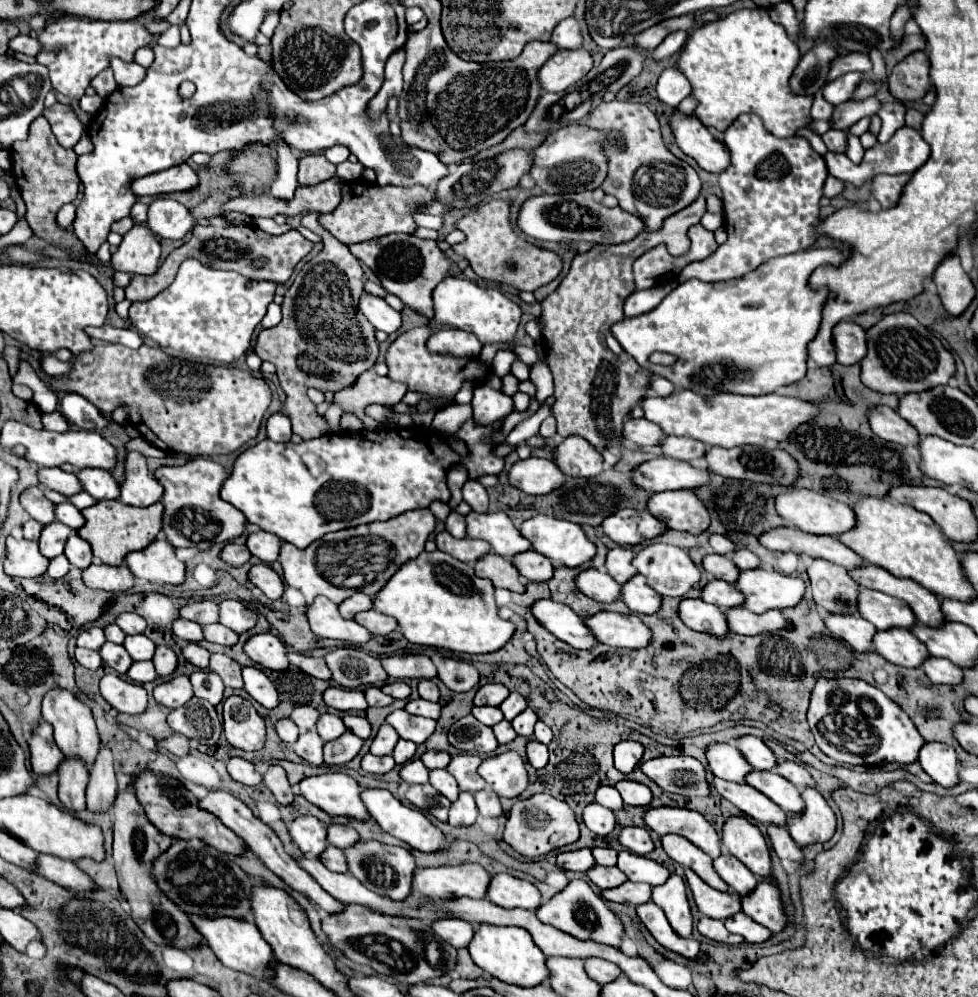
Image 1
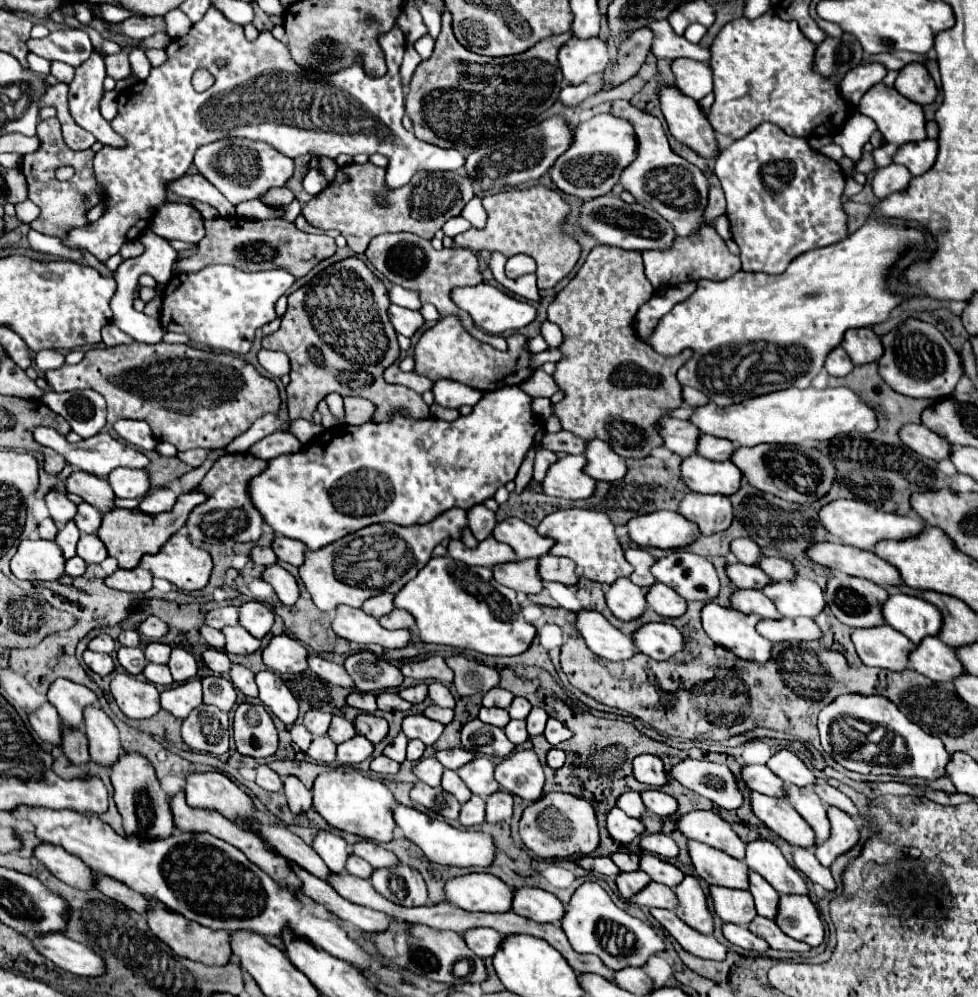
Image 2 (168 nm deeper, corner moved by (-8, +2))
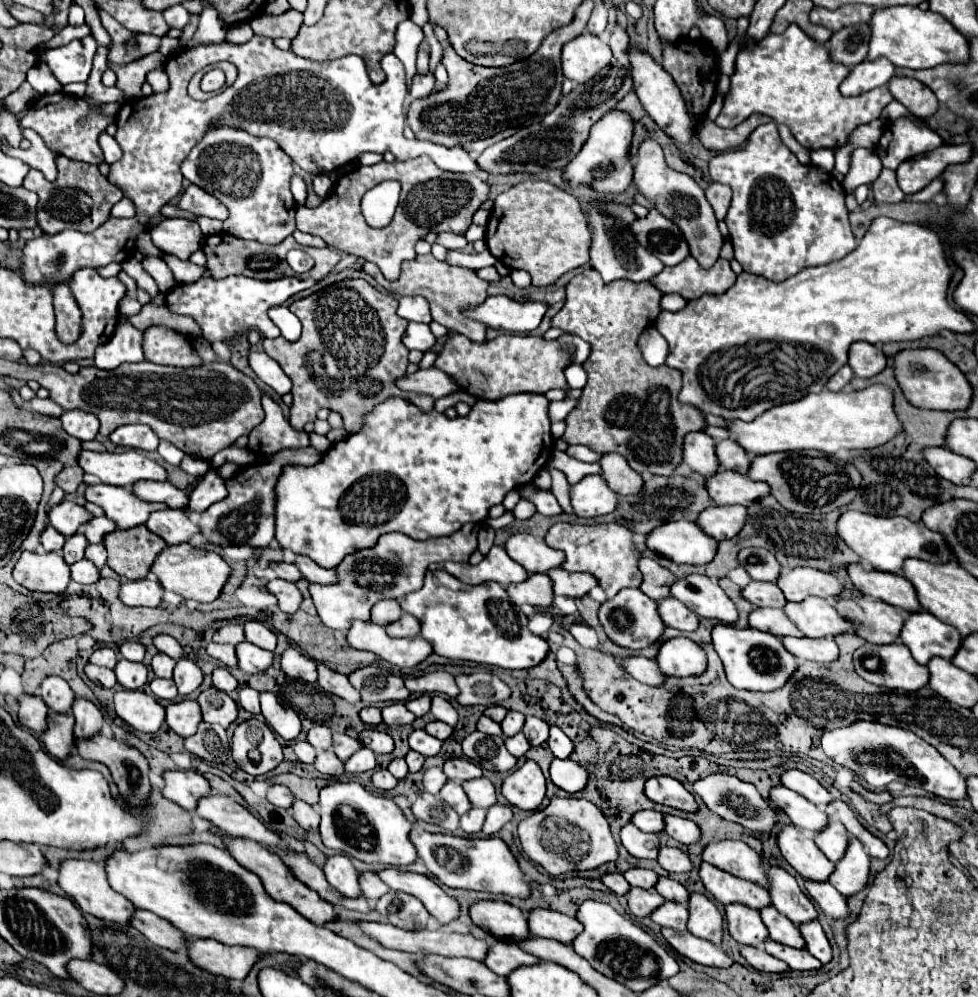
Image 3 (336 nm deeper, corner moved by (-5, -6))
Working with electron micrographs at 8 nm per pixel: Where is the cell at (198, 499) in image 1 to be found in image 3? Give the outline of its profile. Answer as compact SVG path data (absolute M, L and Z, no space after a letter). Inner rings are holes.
M312 446L308 448L286 448L276 452L264 464L252 464L242 468L234 478L228 480L228 496L198 516L198 526L202 534L218 546L240 546L250 544L256 548L266 548L274 540L274 508L276 508L276 482L282 468L288 464L312 466L322 458Z

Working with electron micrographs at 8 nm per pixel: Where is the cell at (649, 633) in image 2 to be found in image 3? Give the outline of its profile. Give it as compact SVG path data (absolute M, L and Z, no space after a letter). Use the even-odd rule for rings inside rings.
M672 638L662 644L656 662L666 676L700 676L706 670L706 652L690 638Z

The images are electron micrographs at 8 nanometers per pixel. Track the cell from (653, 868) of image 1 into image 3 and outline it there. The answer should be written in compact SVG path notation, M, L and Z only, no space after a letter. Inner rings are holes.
M660 878L658 884L656 884L656 892L660 896L664 896L666 900L674 900L674 902L680 902L680 904L686 904L688 902L688 890L676 882L676 880L670 880L670 878Z

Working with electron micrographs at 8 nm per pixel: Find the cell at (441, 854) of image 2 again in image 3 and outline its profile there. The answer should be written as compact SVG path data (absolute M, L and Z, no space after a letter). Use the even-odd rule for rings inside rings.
M412 830L412 842L418 850L418 856L432 872L432 876L450 888L506 894L522 900L530 898L530 886L524 880L518 860L514 858L506 842L496 836L478 840L478 838L458 838L450 834L430 834L430 832L418 834L416 830Z

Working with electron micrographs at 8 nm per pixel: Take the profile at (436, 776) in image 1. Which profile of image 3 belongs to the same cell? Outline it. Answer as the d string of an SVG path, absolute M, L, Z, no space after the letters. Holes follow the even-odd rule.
M448 780L448 782L444 784L444 788L440 790L438 796L440 796L444 802L448 802L460 816L466 814L466 812L472 808L472 804L470 804L470 800L468 800L468 796L466 796L466 792L464 792L464 788L462 788L460 782Z

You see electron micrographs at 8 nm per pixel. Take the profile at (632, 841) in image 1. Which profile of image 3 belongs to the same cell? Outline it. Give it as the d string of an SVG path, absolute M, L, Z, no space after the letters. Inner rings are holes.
M668 846L660 848L658 864L668 872L690 872L692 870L692 862L688 854L684 854L678 848L668 848Z

